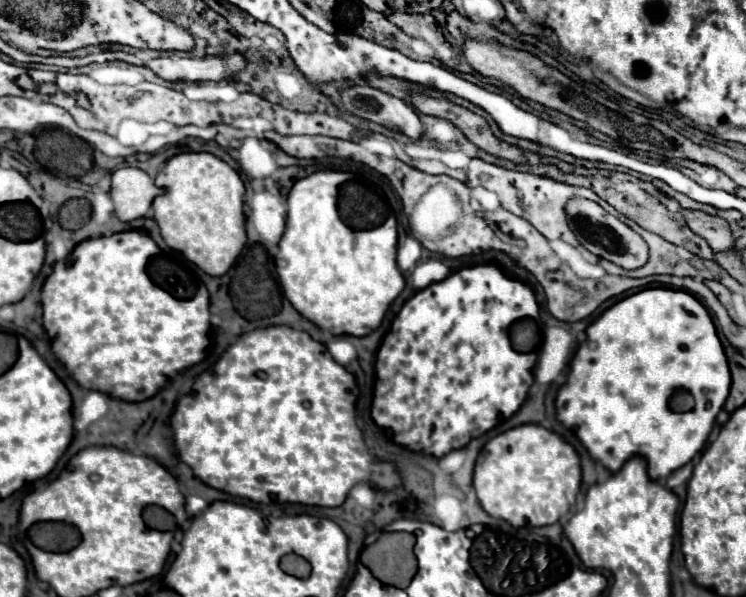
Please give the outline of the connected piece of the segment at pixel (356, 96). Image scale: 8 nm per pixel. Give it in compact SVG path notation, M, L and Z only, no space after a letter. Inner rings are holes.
M352 85L342 91L342 105L352 115L380 123L392 131L400 131L410 139L422 135L422 121L418 113L402 99L392 97L370 85Z

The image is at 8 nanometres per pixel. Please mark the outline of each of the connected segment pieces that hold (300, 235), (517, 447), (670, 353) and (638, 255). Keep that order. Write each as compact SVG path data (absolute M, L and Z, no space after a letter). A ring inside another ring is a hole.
M316 171L294 183L288 195L286 231L278 245L276 275L288 301L308 321L330 331L332 335L364 337L378 329L388 305L402 293L404 277L396 265L396 217L394 213L376 213L376 229L352 229L344 225L344 217L336 213L336 185L340 185L340 171Z
M536 423L518 425L492 437L480 451L474 469L474 491L484 511L516 527L520 525L536 527L536 525L556 523L562 515L568 513L570 505L574 505L576 493L580 489L580 481L582 481L582 469L580 469L580 455L576 453L576 449L570 443L566 443L560 435Z
M652 287L618 301L586 329L586 341L572 359L568 381L558 391L556 417L564 427L574 427L588 453L612 473L630 457L640 455L646 457L652 479L666 479L674 469L692 461L704 447L716 415L730 393L730 383L728 359L706 307L688 291ZM676 389L692 393L696 401L692 411L674 413L670 409L668 399Z
M572 197L572 199L568 199L564 211L566 211L568 227L576 233L578 241L590 253L598 255L600 259L608 259L608 261L612 261L624 269L638 269L648 261L646 241L636 231L632 231L626 223L622 223L620 219L616 219L614 215L604 211L598 203L584 199L584 197Z

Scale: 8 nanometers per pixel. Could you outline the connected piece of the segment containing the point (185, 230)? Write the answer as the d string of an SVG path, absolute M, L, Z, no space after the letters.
M180 153L174 155L166 167L156 175L156 185L164 189L152 203L154 219L160 227L160 233L166 245L174 251L180 251L188 261L198 265L208 275L224 275L236 257L240 255L242 247L246 245L246 229L244 229L244 183L240 175L220 157L212 153Z

